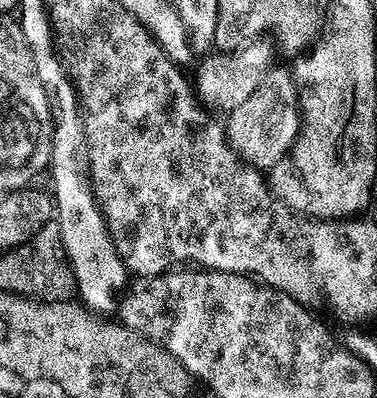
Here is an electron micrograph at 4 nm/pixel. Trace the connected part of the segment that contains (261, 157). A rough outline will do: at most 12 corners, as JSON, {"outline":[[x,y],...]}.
{"outline":[[275,66],[224,120],[245,163],[272,170],[300,133],[298,89]]}

